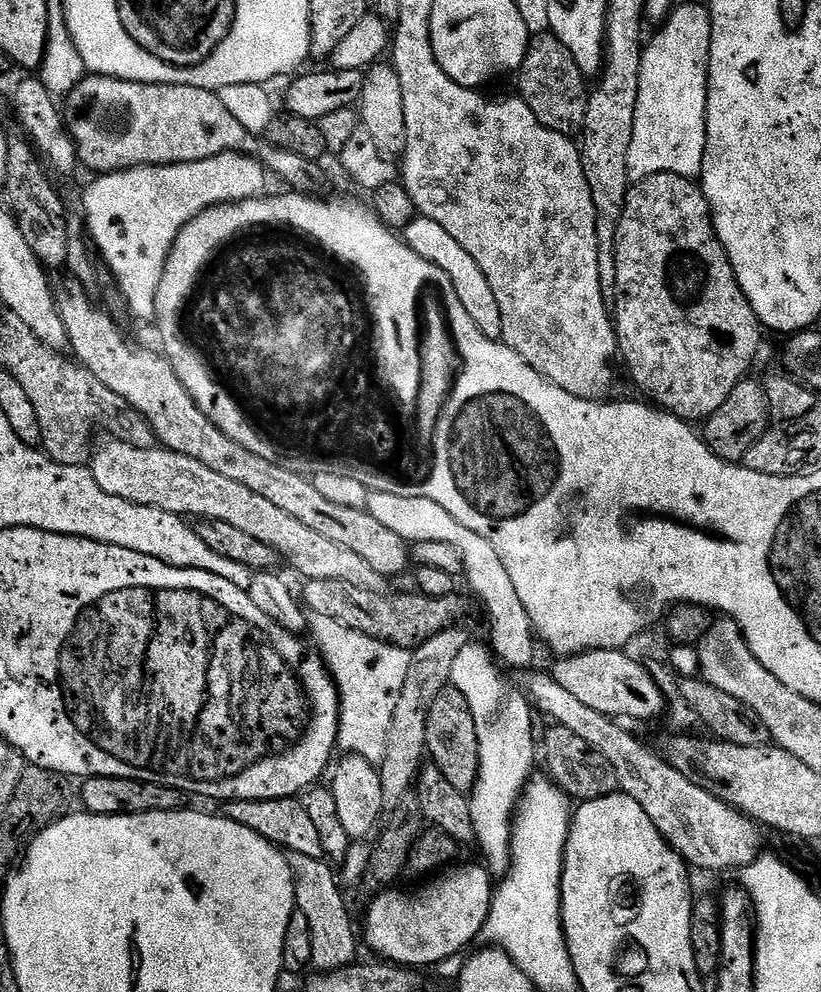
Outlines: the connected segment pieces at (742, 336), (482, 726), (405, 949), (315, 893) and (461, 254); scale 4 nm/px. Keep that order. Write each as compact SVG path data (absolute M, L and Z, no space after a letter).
M654 174L644 180L635 181L629 187L624 199L624 209L620 215L620 221L616 223L616 312L614 308L614 331L618 345L619 355L624 355L624 360L628 363L628 372L632 375L632 380L645 392L647 399L653 405L659 406L663 411L672 413L673 416L685 422L707 421L709 416L713 416L730 398L734 386L740 383L749 375L748 367L756 360L756 351L760 348L760 332L762 325L756 319L752 308L748 305L748 299L742 294L738 286L736 276L732 273L732 267L728 265L728 256L724 248L720 245L720 240L716 236L716 229L712 226L712 213L708 210L708 201L705 200L703 191L699 183L693 182L687 176L670 174Z
M469 642L460 651L458 658L454 658L452 663L450 684L451 687L460 691L462 698L466 698L468 709L474 718L474 730L480 751L480 775L476 787L470 793L469 803L470 818L474 824L474 834L476 835L475 843L480 844L481 850L488 855L487 867L493 873L504 874L507 873L510 863L514 809L524 791L525 784L533 775L532 763L537 763L538 760L538 744L534 736L532 740L533 709L523 695L515 696L512 693L511 686L504 681L503 674L496 669L497 661L494 659L493 653L485 645L484 648L476 642Z
M468 864L417 892L384 890L368 908L364 936L384 962L405 966L439 966L445 960L463 953L464 947L484 930L492 905L494 876L487 867Z
M288 852L286 868L296 891L296 907L299 915L306 918L312 947L311 967L316 972L333 972L346 968L357 959L356 936L352 933L352 916L348 904L336 885L336 876L327 868L323 859L306 858L297 852Z
M417 215L415 220L410 221L402 229L402 239L421 258L429 260L431 264L438 266L448 275L448 281L451 282L452 289L458 294L462 306L466 306L466 310L474 314L476 327L484 335L493 338L501 335L500 307L490 290L490 282L486 282L486 278L474 262L474 258L470 258L470 254L466 254L466 250L462 250L462 246L458 246L458 242L454 242L454 238L450 238L450 234L446 234L446 230L442 230L442 226L438 226L438 222Z

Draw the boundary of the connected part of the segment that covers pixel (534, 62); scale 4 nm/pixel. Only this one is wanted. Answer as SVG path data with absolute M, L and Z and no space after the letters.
M536 34L529 39L528 53L522 62L518 73L520 99L534 110L534 118L542 122L544 128L551 132L571 133L572 124L583 125L584 112L588 108L586 88L584 92L585 77L574 62L570 50L562 46L557 36L551 34Z

